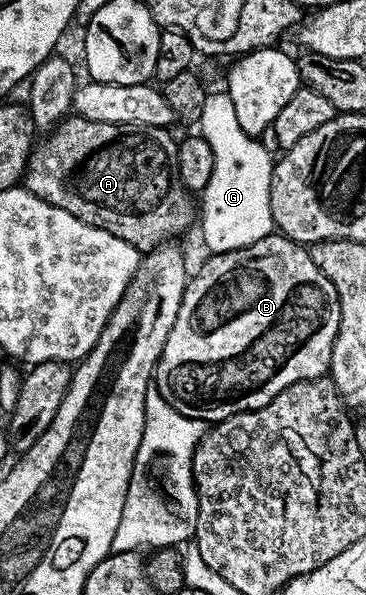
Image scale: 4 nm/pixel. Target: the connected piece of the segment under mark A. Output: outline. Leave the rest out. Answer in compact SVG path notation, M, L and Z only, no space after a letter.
M77 115L67 116L59 121L49 134L51 136L46 142L39 144L34 152L30 154L30 161L26 164L26 176L24 178L24 187L32 195L36 195L40 199L44 199L48 203L52 203L56 207L60 207L64 211L68 211L68 215L72 215L76 219L80 219L84 223L94 225L98 229L108 231L112 235L116 235L120 239L124 239L124 243L132 243L132 247L136 247L139 254L145 255L154 249L159 249L162 245L173 242L174 237L178 237L190 224L196 221L196 201L189 189L184 187L184 183L180 179L180 171L178 170L178 141L170 138L166 134L167 130L162 127L153 125L117 125L116 123L96 123L92 119L84 119Z

